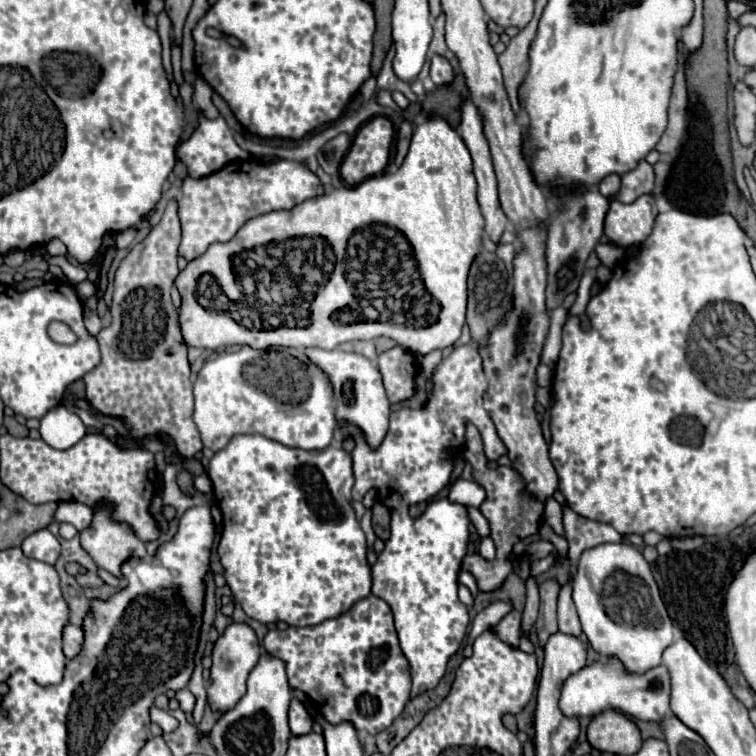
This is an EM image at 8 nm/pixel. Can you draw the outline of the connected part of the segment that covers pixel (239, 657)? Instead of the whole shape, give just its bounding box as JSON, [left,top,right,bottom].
[207,624,261,714]

